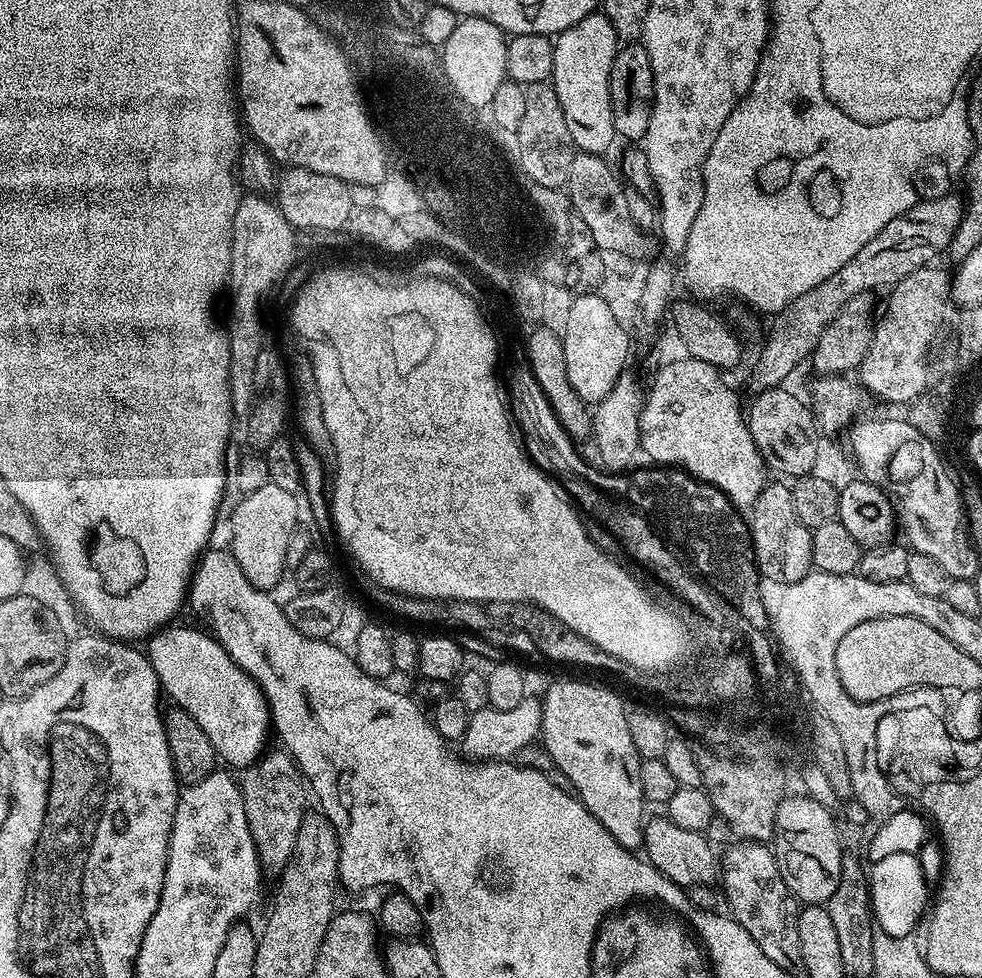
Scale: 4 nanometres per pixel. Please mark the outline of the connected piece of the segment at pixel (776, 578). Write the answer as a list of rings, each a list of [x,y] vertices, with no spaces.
[[[765,483],[762,494],[758,494],[758,502],[750,510],[750,527],[752,529],[752,545],[756,551],[756,565],[760,568],[760,575],[765,581],[773,580],[776,586],[793,584],[806,574],[813,571],[812,567],[812,529],[800,521],[798,514],[794,514],[792,490],[787,483]]]

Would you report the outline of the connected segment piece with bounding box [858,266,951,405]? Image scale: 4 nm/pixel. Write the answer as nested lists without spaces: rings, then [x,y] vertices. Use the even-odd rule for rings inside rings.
[[[936,267],[918,268],[893,284],[888,301],[883,301],[882,311],[876,316],[874,338],[860,363],[858,380],[869,397],[877,396],[885,405],[917,393],[928,377],[923,359],[946,310],[945,292],[951,279],[949,272]]]

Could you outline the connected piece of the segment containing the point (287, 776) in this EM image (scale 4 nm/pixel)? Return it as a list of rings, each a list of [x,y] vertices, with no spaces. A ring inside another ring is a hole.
[[[278,750],[263,753],[251,767],[243,771],[240,778],[247,825],[250,826],[256,856],[259,858],[261,871],[272,878],[278,878],[289,864],[298,830],[306,815],[306,788],[299,769],[287,751]]]

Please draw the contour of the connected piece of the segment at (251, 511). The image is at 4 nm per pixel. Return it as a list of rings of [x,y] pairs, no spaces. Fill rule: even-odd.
[[[271,482],[266,486],[258,486],[258,490],[253,492],[243,493],[239,498],[241,500],[232,512],[232,557],[238,566],[242,566],[242,574],[253,586],[272,590],[288,568],[286,549],[301,523],[302,505],[294,502],[294,497],[287,490],[281,490]]]

